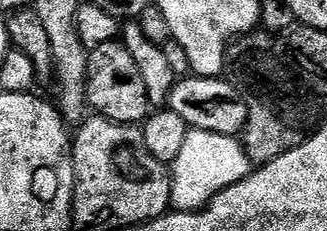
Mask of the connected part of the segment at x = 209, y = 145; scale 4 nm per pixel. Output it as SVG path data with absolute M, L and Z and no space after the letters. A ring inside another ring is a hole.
M188 130L185 146L181 149L177 161L170 164L171 173L171 207L177 211L201 211L210 203L217 192L225 190L229 185L237 185L246 175L251 174L253 164L245 153L242 142L236 136L209 133L208 131Z

